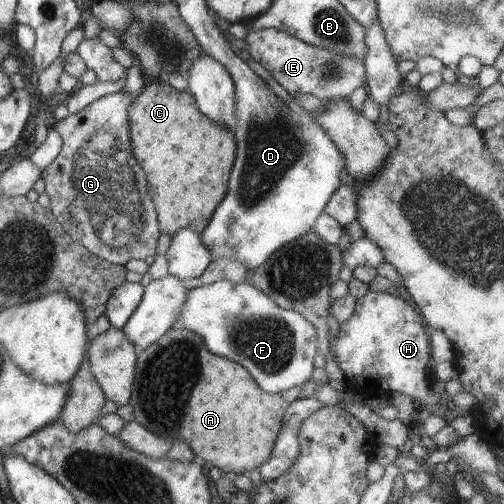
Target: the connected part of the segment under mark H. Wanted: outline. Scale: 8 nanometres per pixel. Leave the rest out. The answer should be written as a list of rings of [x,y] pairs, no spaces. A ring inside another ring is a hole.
[[[368,290],[362,298],[356,299],[356,306],[352,316],[344,322],[340,322],[338,336],[332,337],[328,332],[328,344],[330,344],[330,353],[338,364],[338,367],[346,378],[346,384],[354,392],[358,392],[363,396],[378,396],[387,400],[390,398],[391,393],[398,392],[410,396],[415,400],[418,408],[426,408],[430,415],[439,416],[446,424],[450,424],[452,420],[460,418],[460,416],[471,416],[475,421],[475,410],[473,412],[460,412],[452,397],[446,392],[436,394],[434,389],[434,381],[431,375],[426,370],[428,364],[432,363],[430,346],[430,330],[427,328],[422,316],[410,304],[406,303],[402,297],[394,296],[393,294],[386,294],[381,292],[374,292]],[[440,406],[444,406],[447,410],[446,415],[439,413]]]

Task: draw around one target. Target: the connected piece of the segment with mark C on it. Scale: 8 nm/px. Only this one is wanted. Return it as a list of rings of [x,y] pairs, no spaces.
[[[166,80],[147,82],[141,94],[132,101],[128,112],[132,154],[146,172],[148,192],[154,200],[161,234],[173,237],[179,230],[190,228],[201,234],[214,210],[224,200],[233,162],[237,156],[237,139],[224,124],[214,124],[198,112],[196,101],[187,91],[178,92]]]

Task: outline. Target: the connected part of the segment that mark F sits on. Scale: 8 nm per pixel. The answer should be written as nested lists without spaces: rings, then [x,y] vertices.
[[[221,280],[190,290],[176,326],[202,336],[212,354],[230,358],[248,368],[258,388],[267,393],[279,393],[304,384],[316,369],[314,356],[319,351],[314,325],[300,312],[280,308],[246,281]]]

